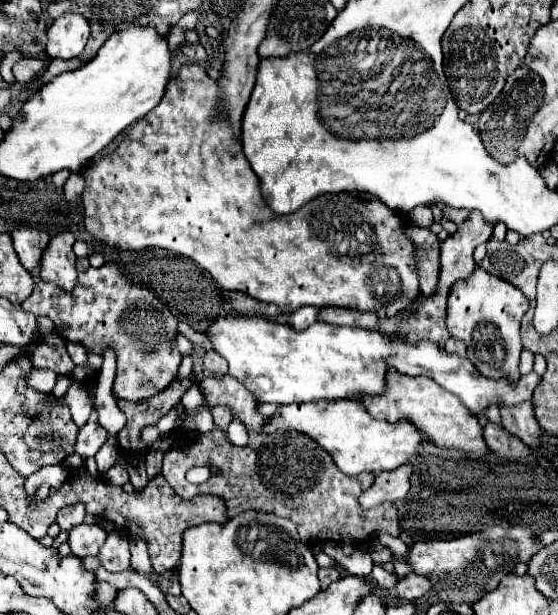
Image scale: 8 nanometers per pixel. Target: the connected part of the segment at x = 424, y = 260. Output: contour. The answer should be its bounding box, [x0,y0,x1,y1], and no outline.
[406,224,440,298]

